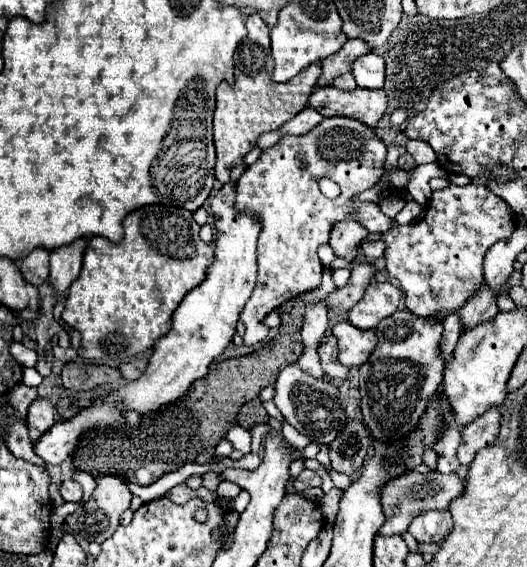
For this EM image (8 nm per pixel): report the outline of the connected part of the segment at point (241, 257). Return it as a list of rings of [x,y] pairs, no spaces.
[[[228,183],[224,185],[218,195],[216,195],[216,201],[218,203],[212,203],[210,211],[214,215],[214,221],[216,221],[216,229],[218,229],[218,237],[216,237],[216,259],[212,263],[212,267],[208,269],[206,273],[206,279],[194,287],[192,291],[188,291],[188,295],[182,299],[182,303],[178,305],[178,309],[174,311],[172,315],[172,329],[160,337],[154,347],[152,347],[152,355],[148,359],[148,365],[146,365],[146,371],[140,375],[140,379],[136,381],[130,381],[114,391],[110,391],[108,395],[104,397],[96,397],[92,401],[90,407],[82,409],[78,415],[74,415],[72,419],[68,421],[58,421],[52,429],[48,429],[42,439],[34,445],[34,451],[48,463],[48,465],[60,465],[64,459],[68,459],[72,455],[72,451],[76,451],[76,443],[80,443],[80,439],[96,429],[96,427],[118,427],[118,425],[124,425],[126,423],[126,413],[128,411],[136,411],[138,415],[146,415],[148,411],[156,411],[160,409],[164,403],[170,403],[170,401],[176,401],[178,397],[186,395],[190,385],[204,377],[208,373],[208,367],[210,363],[222,355],[222,351],[228,347],[228,343],[232,341],[234,333],[236,333],[236,323],[238,323],[238,313],[240,309],[244,307],[244,303],[248,301],[254,285],[256,285],[256,241],[258,241],[258,235],[260,235],[260,223],[258,219],[254,219],[252,215],[242,215],[242,213],[236,213],[234,209],[234,183]]]

